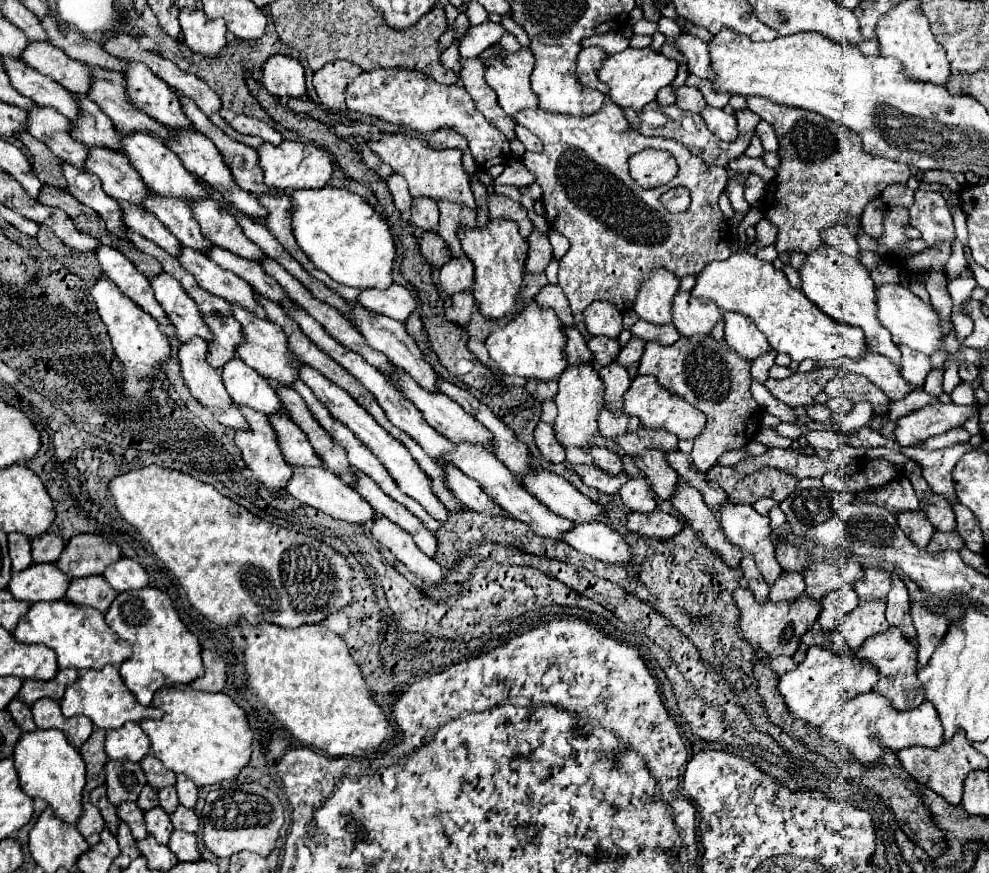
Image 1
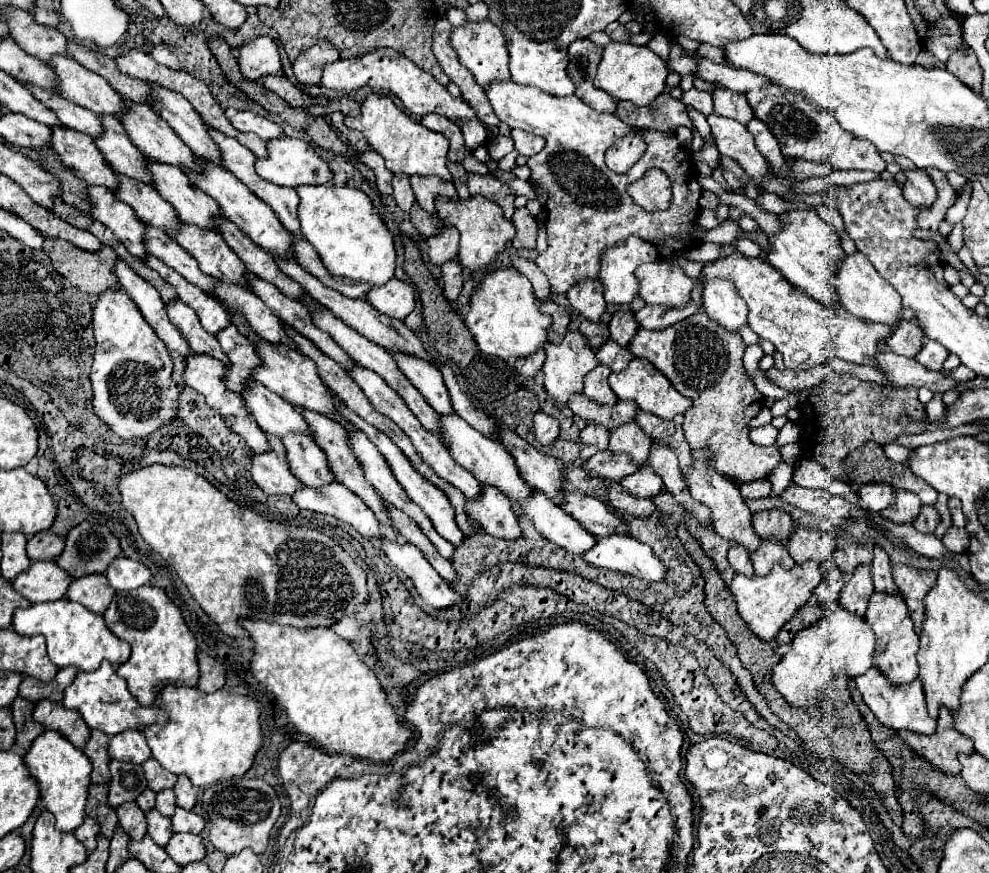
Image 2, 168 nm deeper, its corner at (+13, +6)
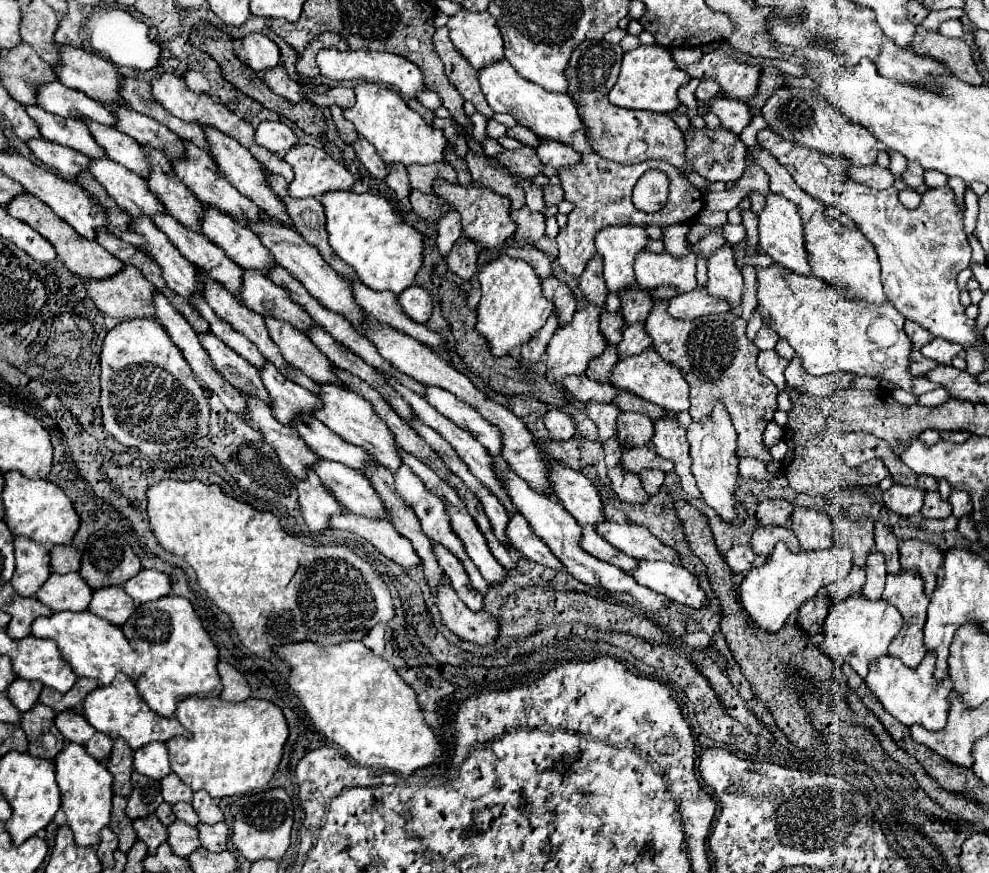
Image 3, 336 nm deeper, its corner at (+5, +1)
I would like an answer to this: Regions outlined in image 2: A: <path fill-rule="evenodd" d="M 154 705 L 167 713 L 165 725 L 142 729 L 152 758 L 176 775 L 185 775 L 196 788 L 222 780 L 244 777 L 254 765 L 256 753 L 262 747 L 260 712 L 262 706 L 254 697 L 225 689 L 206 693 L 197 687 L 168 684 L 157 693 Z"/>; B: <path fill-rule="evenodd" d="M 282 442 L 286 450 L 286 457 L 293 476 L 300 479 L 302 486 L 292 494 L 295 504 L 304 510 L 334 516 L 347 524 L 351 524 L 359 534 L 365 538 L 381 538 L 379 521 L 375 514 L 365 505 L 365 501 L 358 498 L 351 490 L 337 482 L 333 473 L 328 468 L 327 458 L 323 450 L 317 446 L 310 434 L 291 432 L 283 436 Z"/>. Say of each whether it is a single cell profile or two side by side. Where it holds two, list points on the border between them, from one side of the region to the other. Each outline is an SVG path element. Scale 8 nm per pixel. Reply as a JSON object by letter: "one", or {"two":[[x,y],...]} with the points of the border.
{"A":"one","B":{"two":[[335,481],[325,482],[315,488],[309,485],[302,485]]}}

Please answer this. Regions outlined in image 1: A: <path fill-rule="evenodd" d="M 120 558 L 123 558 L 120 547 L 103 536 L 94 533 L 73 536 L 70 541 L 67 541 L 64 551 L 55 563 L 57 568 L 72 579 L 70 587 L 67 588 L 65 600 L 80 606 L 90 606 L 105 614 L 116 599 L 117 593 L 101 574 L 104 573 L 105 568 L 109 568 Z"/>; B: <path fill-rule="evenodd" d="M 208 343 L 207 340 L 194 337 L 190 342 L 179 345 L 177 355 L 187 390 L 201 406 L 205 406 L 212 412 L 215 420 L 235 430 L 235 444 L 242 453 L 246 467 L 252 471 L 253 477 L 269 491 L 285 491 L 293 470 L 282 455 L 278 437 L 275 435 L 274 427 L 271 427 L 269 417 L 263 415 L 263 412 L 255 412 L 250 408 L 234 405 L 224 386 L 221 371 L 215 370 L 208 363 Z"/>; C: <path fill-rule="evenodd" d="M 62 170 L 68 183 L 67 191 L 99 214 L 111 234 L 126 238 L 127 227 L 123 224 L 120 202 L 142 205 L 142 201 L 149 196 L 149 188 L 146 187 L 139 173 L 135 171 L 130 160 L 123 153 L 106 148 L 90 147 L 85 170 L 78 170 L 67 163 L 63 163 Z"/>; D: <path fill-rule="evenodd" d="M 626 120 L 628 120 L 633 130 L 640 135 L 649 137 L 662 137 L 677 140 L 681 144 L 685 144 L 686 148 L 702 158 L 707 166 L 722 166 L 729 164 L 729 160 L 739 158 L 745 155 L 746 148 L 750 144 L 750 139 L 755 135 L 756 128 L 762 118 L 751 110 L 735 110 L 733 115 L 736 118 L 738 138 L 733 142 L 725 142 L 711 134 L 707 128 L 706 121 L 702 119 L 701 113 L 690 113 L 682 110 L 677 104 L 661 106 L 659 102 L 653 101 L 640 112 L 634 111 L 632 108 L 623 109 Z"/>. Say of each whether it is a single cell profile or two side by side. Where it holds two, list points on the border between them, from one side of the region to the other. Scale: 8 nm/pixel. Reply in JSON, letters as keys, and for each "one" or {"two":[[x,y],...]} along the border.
{"A":{"two":[[100,575],[94,574],[72,579]]},"B":{"two":[[237,405],[236,407],[249,424],[249,429],[238,429],[235,431]]},"C":{"two":[[84,170],[93,173],[98,178],[101,186],[119,202]]},"D":"one"}

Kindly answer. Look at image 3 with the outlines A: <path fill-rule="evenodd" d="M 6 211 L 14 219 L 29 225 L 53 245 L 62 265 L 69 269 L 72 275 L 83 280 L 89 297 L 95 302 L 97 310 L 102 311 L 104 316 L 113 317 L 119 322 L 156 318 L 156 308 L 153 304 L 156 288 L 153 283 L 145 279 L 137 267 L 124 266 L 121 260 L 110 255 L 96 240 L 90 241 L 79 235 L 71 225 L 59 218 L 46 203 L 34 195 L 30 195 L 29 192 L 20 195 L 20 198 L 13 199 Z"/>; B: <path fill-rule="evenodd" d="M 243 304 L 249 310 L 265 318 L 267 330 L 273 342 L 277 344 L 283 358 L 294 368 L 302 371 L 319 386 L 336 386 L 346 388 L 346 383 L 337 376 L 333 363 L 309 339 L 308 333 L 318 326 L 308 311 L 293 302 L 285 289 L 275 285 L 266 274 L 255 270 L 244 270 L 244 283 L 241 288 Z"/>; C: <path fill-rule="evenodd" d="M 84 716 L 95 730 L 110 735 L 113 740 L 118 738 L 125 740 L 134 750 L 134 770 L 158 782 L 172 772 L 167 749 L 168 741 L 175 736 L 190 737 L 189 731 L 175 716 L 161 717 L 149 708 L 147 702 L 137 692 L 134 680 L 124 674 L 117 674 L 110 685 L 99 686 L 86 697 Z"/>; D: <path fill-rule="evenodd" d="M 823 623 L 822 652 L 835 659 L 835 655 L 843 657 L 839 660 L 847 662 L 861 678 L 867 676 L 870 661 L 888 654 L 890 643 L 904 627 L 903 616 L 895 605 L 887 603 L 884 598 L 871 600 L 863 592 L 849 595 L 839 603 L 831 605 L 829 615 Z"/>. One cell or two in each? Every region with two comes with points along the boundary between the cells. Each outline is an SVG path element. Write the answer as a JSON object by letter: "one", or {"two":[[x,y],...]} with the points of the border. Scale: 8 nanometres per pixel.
{"A":{"two":[[124,266],[111,277],[94,281],[83,280]]},"B":{"two":[[265,318],[278,318],[281,321],[287,322],[296,330],[307,334]]},"C":{"two":[[166,744],[153,741],[134,750]]},"D":"one"}

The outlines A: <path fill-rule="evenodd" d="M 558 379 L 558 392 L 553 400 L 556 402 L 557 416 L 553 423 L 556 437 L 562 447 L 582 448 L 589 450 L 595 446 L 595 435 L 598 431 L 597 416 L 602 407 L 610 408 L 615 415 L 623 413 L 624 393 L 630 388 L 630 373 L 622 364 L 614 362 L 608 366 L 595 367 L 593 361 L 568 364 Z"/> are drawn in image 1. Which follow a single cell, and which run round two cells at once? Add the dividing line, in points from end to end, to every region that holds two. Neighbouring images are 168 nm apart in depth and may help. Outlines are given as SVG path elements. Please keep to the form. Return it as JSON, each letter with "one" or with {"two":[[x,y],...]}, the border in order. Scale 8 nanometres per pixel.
{"A":{"two":[[598,368],[596,370],[602,382],[605,406]]}}

